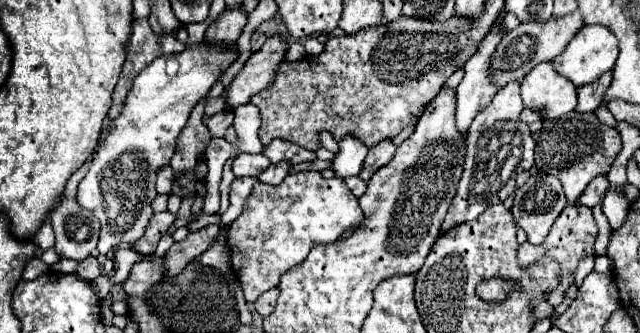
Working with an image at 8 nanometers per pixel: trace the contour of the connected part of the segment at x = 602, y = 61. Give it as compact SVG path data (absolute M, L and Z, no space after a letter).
M584 25L568 43L568 47L552 61L556 71L568 77L576 87L596 81L602 73L610 71L618 59L618 39L604 25Z

